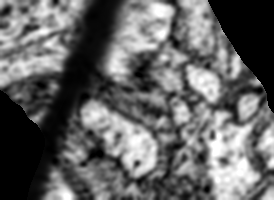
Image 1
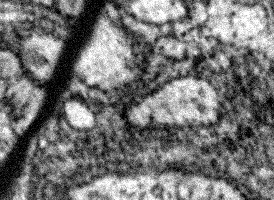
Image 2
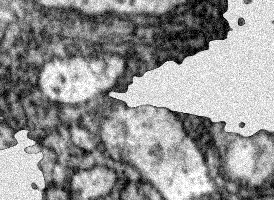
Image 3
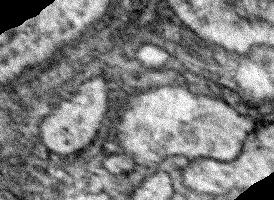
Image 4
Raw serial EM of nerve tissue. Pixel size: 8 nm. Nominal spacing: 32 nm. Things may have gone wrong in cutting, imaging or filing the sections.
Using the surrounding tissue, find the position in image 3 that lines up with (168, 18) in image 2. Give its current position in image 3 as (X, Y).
(88, 172)

